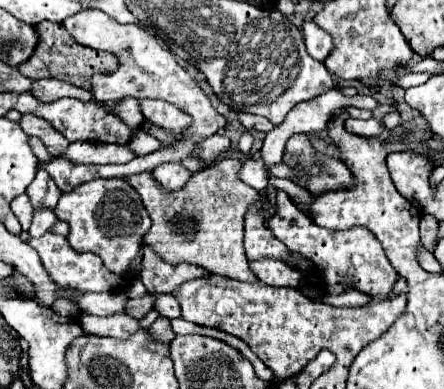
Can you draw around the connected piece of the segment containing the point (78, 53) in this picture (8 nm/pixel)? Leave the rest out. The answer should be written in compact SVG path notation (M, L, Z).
M43 21L39 25L35 25L39 31L39 45L35 49L35 53L31 55L29 61L25 61L23 65L19 65L19 73L23 77L29 79L45 79L45 77L53 77L53 79L61 79L67 83L73 83L77 87L89 89L91 87L91 75L95 73L115 73L119 67L119 61L113 53L107 51L97 51L91 47L83 47L79 45L71 33L67 35L67 29L63 27L63 23L51 23L51 21Z

